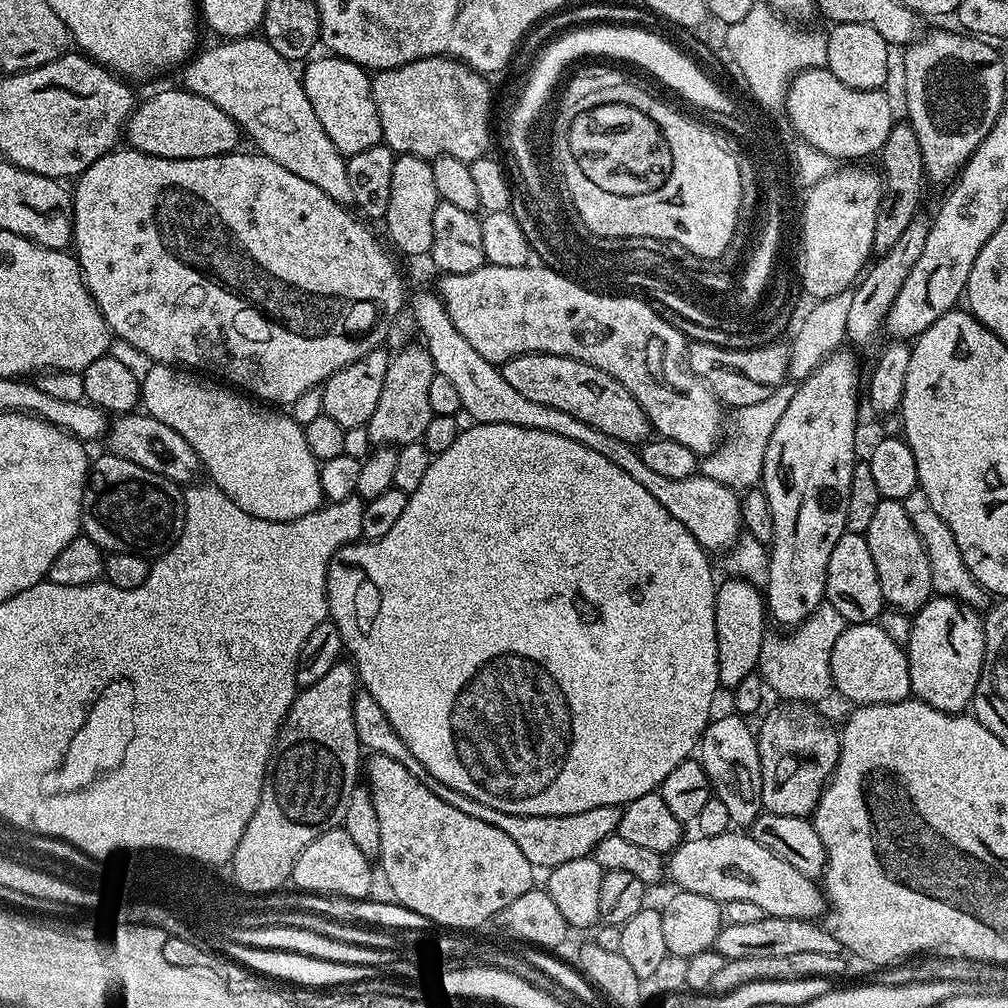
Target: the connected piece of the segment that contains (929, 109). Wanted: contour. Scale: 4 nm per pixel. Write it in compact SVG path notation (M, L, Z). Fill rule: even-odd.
M955 31L921 35L903 49L906 118L918 134L929 181L951 179L959 173L982 138L990 134L1006 103L1004 64L995 47L987 39Z

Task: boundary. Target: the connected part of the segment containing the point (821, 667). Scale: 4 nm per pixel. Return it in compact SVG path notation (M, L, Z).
M826 602L816 608L815 614L803 621L796 631L782 634L784 636L765 635L762 652L757 668L759 677L765 687L776 692L782 700L788 702L811 702L819 704L833 695L833 680L830 674L830 655L834 643L842 630L848 625L838 610Z

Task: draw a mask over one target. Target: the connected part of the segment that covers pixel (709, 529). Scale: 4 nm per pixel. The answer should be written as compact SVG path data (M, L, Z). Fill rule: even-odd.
M648 469L648 476L644 476L642 486L677 518L678 522L682 522L707 551L729 549L739 539L742 530L741 510L739 495L735 489L724 487L722 483L702 474L689 479L672 479L651 469Z

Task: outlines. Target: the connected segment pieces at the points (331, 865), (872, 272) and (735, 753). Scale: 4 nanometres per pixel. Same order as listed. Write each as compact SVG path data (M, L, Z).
M343 827L331 828L318 838L314 838L314 842L310 842L310 846L306 846L302 854L298 854L298 862L292 874L291 883L301 892L331 894L333 897L358 900L369 895L368 879L372 876L372 868L368 864L371 864L369 857L364 856L362 850L358 850L358 846L354 846L350 834L346 834Z
M920 218L912 220L906 232L899 236L898 242L880 256L875 261L877 264L873 263L852 288L850 310L846 313L846 340L849 345L857 344L862 348L866 344L874 343L876 335L882 332L886 314L890 306L894 306L894 298L898 298L898 290L902 290L902 282L906 282L906 274L914 270L914 262L918 262L918 257L926 247L928 224L922 220Z
M741 715L710 720L698 745L698 759L711 783L713 795L725 803L730 820L738 828L751 827L763 811L761 762L758 758L755 731Z

